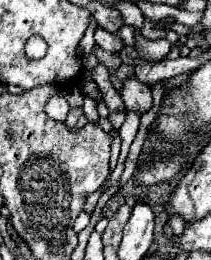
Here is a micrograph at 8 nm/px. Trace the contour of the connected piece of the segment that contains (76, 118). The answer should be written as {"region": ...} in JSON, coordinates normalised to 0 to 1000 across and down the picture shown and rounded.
{"region":[[[346,415],[346,423],[327,431],[308,477],[318,477],[327,492],[393,492],[393,485],[412,477],[412,454],[393,446],[393,423],[384,423],[384,415]]]}

